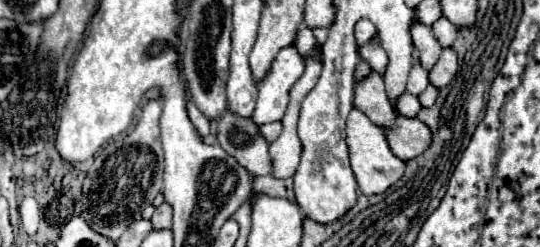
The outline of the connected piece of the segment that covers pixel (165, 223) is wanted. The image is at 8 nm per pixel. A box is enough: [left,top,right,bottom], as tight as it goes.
[152,203,172,229]

